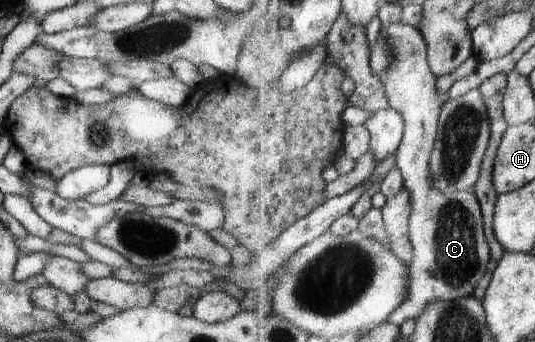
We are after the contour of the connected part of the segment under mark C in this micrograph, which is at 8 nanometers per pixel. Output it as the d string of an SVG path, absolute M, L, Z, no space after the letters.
M403 22L392 25L380 25L378 38L385 40L385 44L389 46L389 54L391 54L391 62L386 71L383 71L379 76L382 78L383 86L386 90L387 96L390 100L390 105L396 111L399 111L404 116L404 121L406 122L405 134L400 144L400 147L396 152L397 164L396 166L400 168L404 178L404 186L409 191L411 200L412 200L412 215L410 218L410 239L414 248L414 259L412 265L410 266L410 297L404 302L403 306L399 307L393 315L390 316L389 322L395 323L396 325L401 326L405 320L416 320L423 314L423 311L426 311L426 306L433 301L452 301L457 299L465 298L466 296L471 296L474 294L475 289L478 284L481 282L483 275L486 274L488 269L488 264L490 263L490 242L486 237L486 228L484 224L484 214L482 213L481 204L478 201L478 198L475 196L473 190L471 191L459 191L452 193L444 193L439 191L434 186L434 177L430 176L430 158L434 152L434 146L437 140L438 128L439 128L439 119L441 119L443 104L447 102L447 96L445 93L437 92L435 84L437 84L437 76L430 69L430 64L428 63L428 44L424 39L424 36L421 34L418 28L414 26L405 24Z

